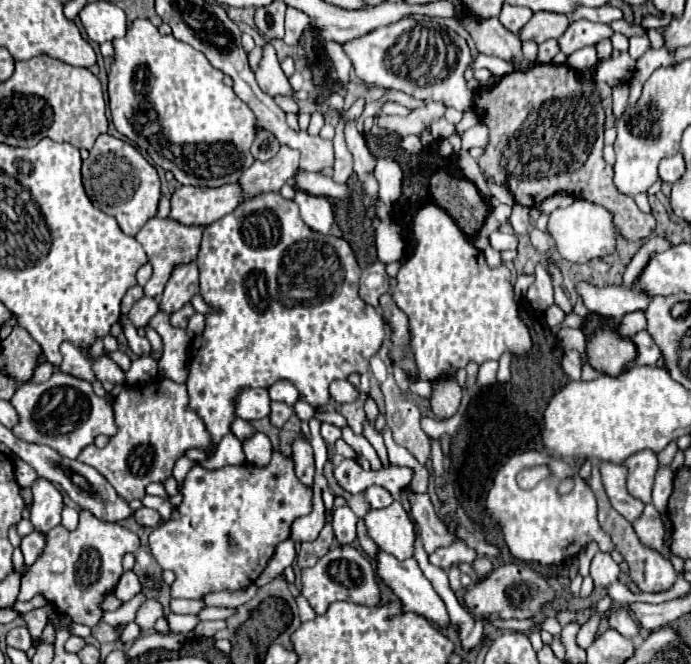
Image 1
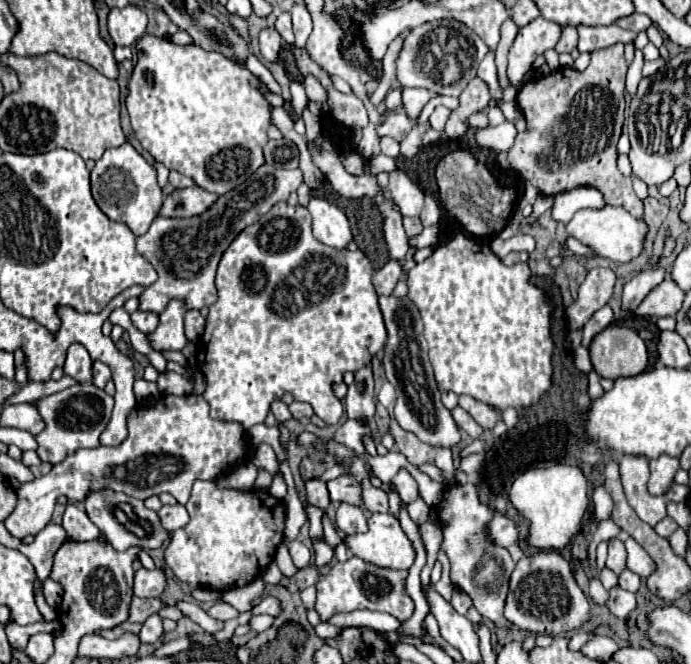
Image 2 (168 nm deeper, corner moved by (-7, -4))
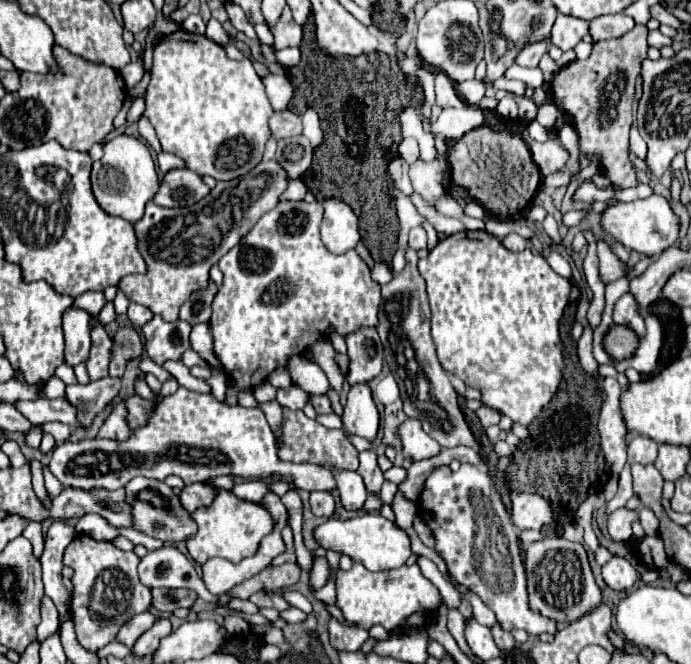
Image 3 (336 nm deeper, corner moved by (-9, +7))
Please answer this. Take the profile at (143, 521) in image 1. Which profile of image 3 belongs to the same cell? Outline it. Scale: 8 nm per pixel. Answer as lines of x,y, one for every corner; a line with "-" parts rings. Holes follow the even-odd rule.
195,483
195,485
187,485
185,489
181,489
179,493
179,501
183,505
183,509
187,509
189,513
193,513
197,507
209,505
211,503
211,487
203,485
203,483

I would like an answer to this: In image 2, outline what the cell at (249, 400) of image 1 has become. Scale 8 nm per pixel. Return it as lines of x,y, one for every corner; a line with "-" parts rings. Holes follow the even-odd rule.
277,400
277,402
271,404
271,412
275,414
275,418
277,418
279,422
285,422
285,420
291,420
291,418
293,418
291,412
289,412
289,408
287,408
287,404
281,402
281,400

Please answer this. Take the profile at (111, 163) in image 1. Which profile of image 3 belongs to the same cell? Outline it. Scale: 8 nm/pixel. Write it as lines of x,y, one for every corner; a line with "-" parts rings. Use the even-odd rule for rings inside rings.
125,133
107,141
103,151
103,157
93,163
91,171
93,195
109,215
117,215
131,223
137,223
145,213
145,205
159,191
159,177
155,171
153,157
137,137

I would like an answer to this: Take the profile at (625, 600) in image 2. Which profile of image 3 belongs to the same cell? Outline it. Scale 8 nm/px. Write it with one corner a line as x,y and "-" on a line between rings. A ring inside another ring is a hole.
613,557
605,567
603,567
603,579
613,591
629,591
635,581
639,579
635,567
621,557

